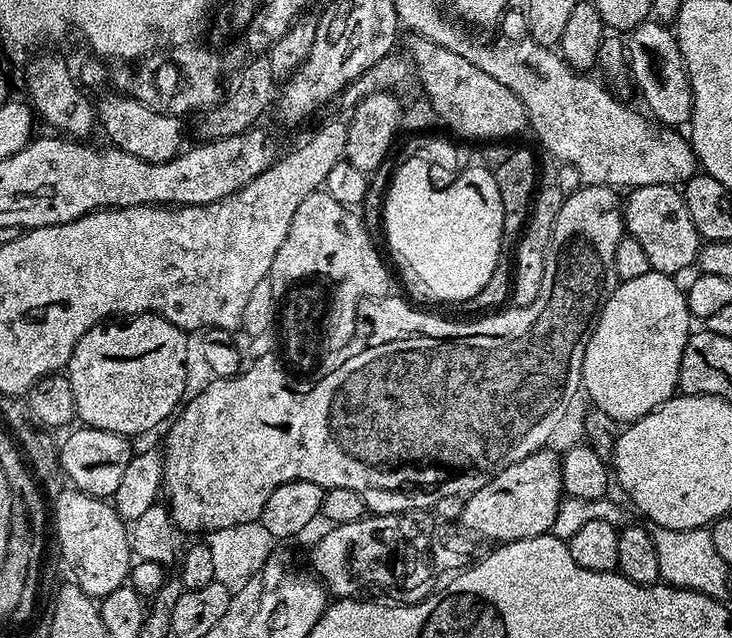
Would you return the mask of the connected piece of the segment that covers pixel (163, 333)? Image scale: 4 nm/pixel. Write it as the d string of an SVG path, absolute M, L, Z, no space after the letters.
M151 314L121 320L112 318L86 330L66 369L68 381L74 390L74 406L79 423L89 428L110 430L119 436L137 438L143 432L158 427L164 419L167 421L181 407L185 399L184 391L188 388L187 339L189 337L184 329L174 326L166 318Z

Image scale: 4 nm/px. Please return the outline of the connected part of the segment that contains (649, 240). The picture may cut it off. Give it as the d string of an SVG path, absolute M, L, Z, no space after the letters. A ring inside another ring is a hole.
M655 184L631 189L627 196L622 204L624 227L627 235L642 242L642 250L646 250L646 258L650 258L652 271L677 274L691 264L693 267L700 254L702 238L694 226L694 218L690 218L683 191L670 184Z

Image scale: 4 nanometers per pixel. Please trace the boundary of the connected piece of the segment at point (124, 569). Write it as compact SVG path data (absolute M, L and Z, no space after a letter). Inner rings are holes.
M71 486L64 487L53 504L50 520L56 523L56 544L72 571L71 579L93 598L103 598L122 587L129 579L128 567L134 563L134 555L129 529L113 505L107 499L87 496Z

